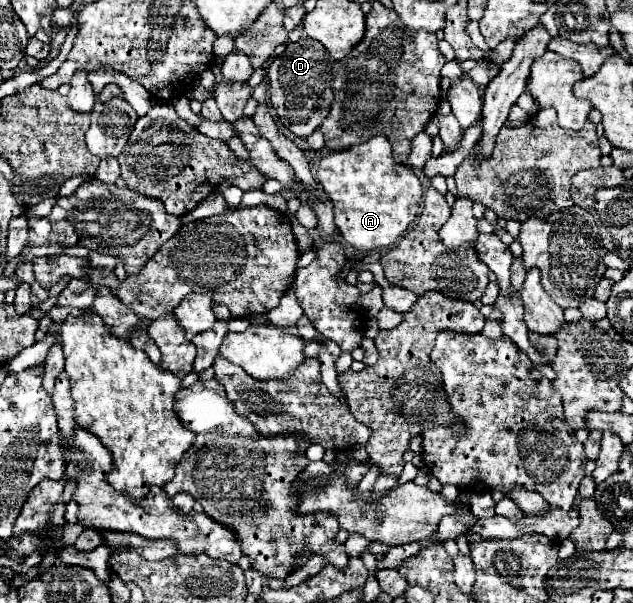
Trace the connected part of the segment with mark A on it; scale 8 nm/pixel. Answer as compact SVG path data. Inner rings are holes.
M381 134L373 136L369 142L321 158L317 182L335 204L335 224L341 236L359 252L379 250L401 238L415 220L423 200L417 174L403 164L395 164L391 144Z

